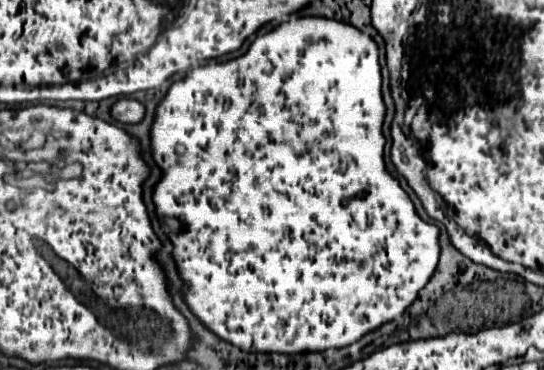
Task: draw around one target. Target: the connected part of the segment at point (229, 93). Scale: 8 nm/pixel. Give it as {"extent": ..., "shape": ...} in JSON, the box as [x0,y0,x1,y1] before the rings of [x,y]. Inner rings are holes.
{"extent":[151,16,441,354],"shape":[[[301,16],[301,18],[293,18],[289,22],[283,22],[279,26],[275,26],[271,32],[263,34],[263,36],[257,36],[249,50],[235,58],[235,60],[229,60],[229,62],[223,62],[223,64],[215,64],[215,66],[197,66],[197,68],[191,68],[185,78],[177,80],[171,84],[171,88],[167,90],[165,98],[157,104],[155,108],[155,120],[151,124],[151,156],[153,156],[153,162],[161,168],[161,180],[155,184],[153,188],[153,204],[155,204],[155,212],[157,216],[171,216],[171,218],[177,218],[181,222],[181,230],[179,232],[171,232],[171,230],[163,230],[171,244],[173,244],[173,260],[177,264],[177,272],[179,272],[179,278],[183,282],[183,288],[181,288],[181,296],[185,300],[185,304],[189,306],[189,310],[203,322],[203,326],[207,330],[211,330],[217,338],[221,340],[227,340],[229,344],[237,346],[239,350],[243,352],[263,352],[263,354],[273,354],[273,352],[279,352],[279,354],[305,354],[305,352],[323,352],[323,350],[329,350],[329,348],[345,348],[345,346],[351,346],[353,342],[357,342],[359,338],[363,338],[365,334],[377,330],[379,326],[399,318],[417,298],[419,298],[419,292],[427,286],[427,282],[431,280],[431,276],[435,274],[435,268],[439,264],[439,256],[441,256],[441,246],[439,246],[439,228],[435,224],[429,224],[429,222],[423,222],[409,198],[409,194],[401,188],[399,180],[395,176],[389,174],[389,170],[385,168],[385,160],[383,160],[383,148],[385,148],[385,136],[383,136],[383,120],[385,120],[385,102],[383,102],[383,96],[381,96],[381,64],[379,64],[379,48],[377,48],[377,42],[365,34],[363,30],[359,30],[357,26],[349,24],[349,22],[343,22],[343,20],[335,20],[335,18],[327,18],[327,16]],[[195,180],[197,180],[197,186],[199,186],[199,192],[203,190],[203,222],[205,224],[197,224],[197,196],[195,196]],[[343,200],[349,200],[347,206],[341,206]]]}

